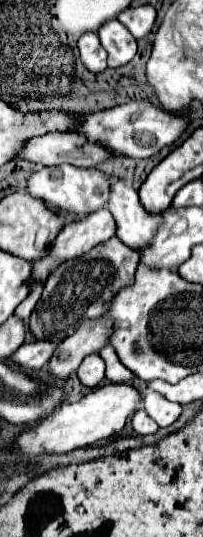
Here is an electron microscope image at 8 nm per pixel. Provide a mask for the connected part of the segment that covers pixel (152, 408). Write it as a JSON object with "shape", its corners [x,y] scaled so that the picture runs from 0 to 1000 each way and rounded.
{"shape":[[[714,728],[714,765],[724,773],[783,791],[783,795],[833,795],[842,788],[862,788],[892,773],[892,754],[813,743],[793,732],[764,728]]]}

